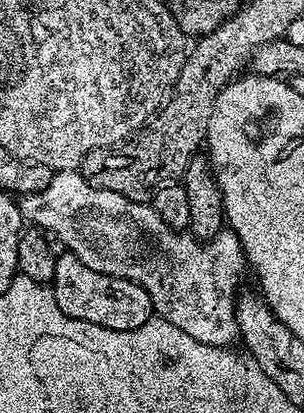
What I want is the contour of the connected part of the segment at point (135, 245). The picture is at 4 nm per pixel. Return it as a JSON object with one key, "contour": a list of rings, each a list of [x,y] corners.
{"contour":[[[77,170],[56,171],[45,190],[19,196],[17,203],[24,221],[38,226],[56,241],[59,239],[64,244],[62,247],[81,258],[89,270],[120,276],[140,284],[145,294],[149,294],[154,315],[158,319],[173,322],[173,326],[177,326],[177,330],[185,330],[189,338],[197,338],[199,342],[211,346],[225,348],[236,343],[239,327],[235,317],[235,302],[241,292],[239,283],[243,280],[243,271],[246,273],[249,265],[234,232],[224,230],[208,240],[196,240],[190,231],[170,228],[150,203],[130,200],[113,190],[89,186],[89,182],[85,182]]]}

